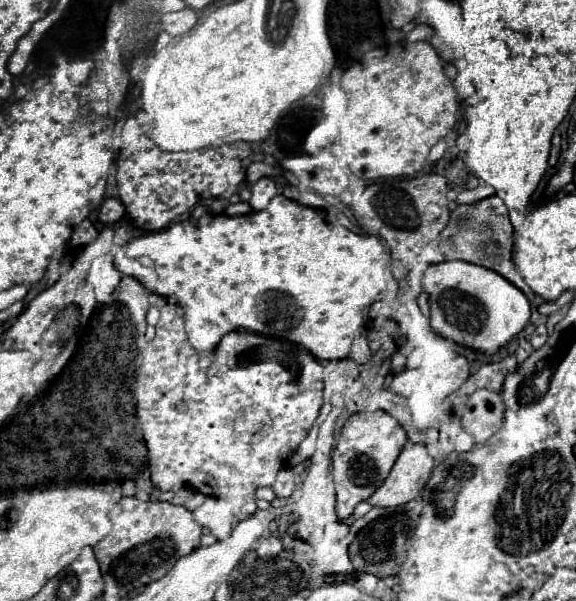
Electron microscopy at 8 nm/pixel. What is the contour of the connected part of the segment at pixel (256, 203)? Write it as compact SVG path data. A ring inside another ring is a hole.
M260 178L254 186L252 186L252 198L250 198L250 206L254 210L264 210L268 206L268 202L278 194L274 182L270 178Z

